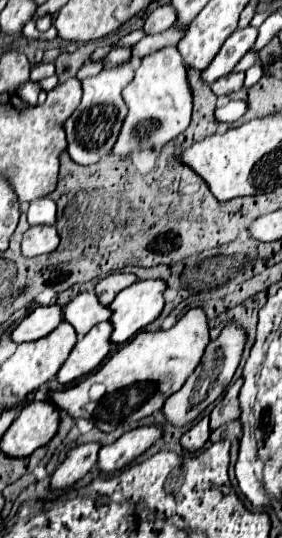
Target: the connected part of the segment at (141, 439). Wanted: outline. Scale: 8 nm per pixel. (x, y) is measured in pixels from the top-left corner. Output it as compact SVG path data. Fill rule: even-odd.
M143 426L125 432L119 440L99 450L97 466L101 472L117 472L131 464L137 456L141 456L157 438L161 438L161 430L155 426Z

